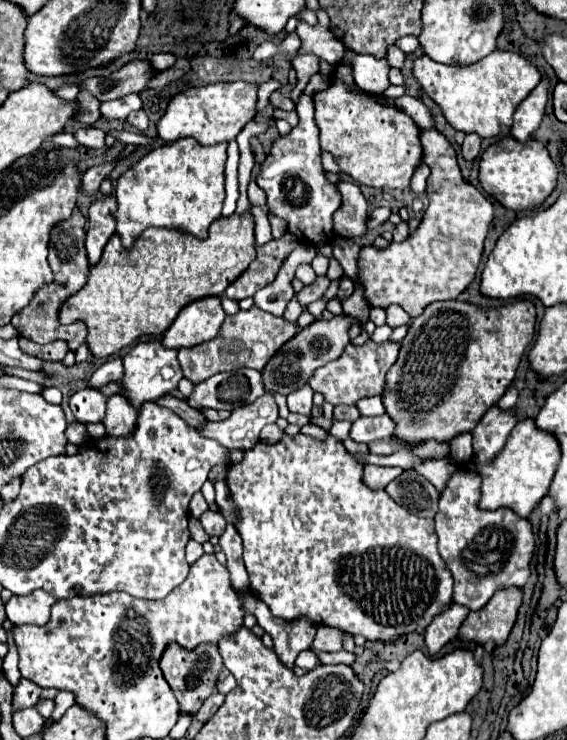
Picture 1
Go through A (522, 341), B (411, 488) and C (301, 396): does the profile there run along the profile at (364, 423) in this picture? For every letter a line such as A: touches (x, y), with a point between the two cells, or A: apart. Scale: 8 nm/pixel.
A: touches (392, 421)
B: apart
C: apart

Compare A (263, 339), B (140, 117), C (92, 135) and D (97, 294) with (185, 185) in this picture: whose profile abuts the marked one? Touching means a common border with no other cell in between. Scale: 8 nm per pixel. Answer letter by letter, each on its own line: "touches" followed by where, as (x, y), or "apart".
A: apart
B: apart
C: apart
D: touches (166, 228)

